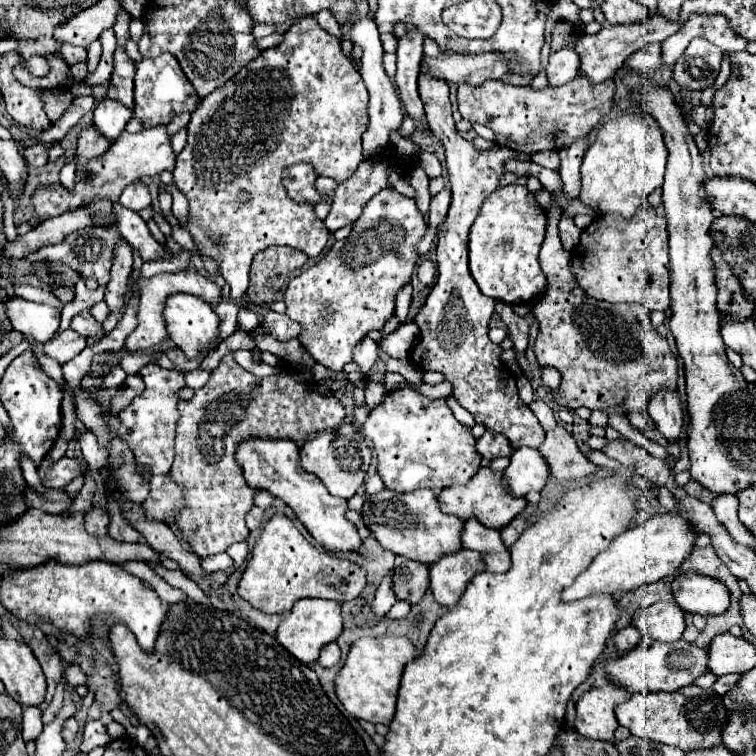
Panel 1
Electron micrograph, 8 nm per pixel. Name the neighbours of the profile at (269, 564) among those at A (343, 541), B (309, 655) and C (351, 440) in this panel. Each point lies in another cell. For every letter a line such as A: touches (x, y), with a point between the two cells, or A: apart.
A: touches (328, 550)
B: touches (311, 597)
C: apart

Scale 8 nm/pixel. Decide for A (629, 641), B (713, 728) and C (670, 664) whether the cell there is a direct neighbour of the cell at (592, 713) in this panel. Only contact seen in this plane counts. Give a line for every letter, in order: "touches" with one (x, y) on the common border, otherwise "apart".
A: apart
B: touches (616, 705)
C: touches (622, 686)

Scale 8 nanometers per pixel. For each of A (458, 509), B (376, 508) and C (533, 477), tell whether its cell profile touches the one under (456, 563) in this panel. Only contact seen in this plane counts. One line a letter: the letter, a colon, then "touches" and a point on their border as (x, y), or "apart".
A: apart
B: touches (444, 555)
C: apart

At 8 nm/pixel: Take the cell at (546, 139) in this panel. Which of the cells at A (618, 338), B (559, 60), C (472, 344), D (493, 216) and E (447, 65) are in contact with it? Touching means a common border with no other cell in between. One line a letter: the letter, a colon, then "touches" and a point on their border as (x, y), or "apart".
A: apart
B: touches (564, 83)
C: touches (506, 147)
D: apart
E: touches (478, 85)

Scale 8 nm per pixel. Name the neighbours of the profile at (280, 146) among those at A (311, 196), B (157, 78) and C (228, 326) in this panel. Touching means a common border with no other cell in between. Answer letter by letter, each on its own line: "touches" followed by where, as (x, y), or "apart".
A: touches (285, 188)
B: touches (197, 106)
C: touches (237, 299)

